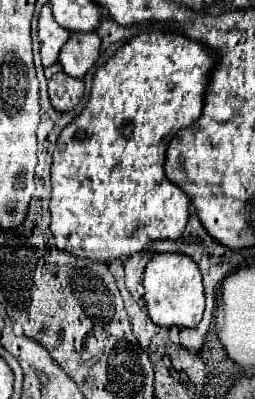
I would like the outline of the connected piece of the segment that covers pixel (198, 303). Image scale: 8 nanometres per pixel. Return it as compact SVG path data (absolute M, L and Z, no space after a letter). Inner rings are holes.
M155 253L147 263L145 277L145 305L153 323L161 327L195 327L205 309L205 295L203 295L203 277L199 265L183 253Z

